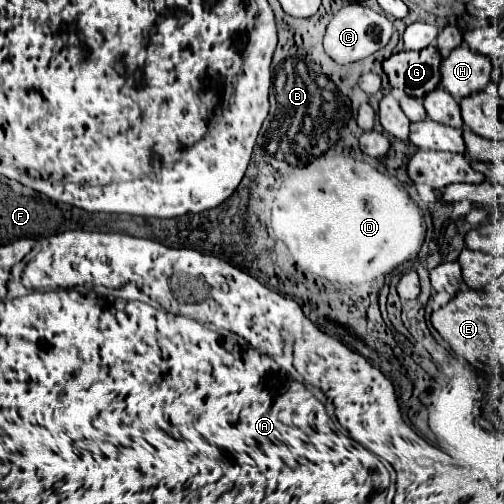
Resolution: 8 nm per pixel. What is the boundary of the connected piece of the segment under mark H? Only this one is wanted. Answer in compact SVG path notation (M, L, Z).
M458 46L442 60L442 84L456 98L462 100L472 92L480 92L490 82L492 60L468 46Z

